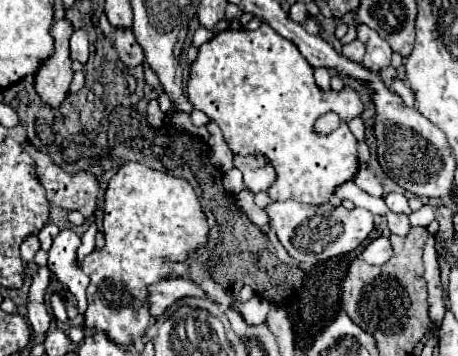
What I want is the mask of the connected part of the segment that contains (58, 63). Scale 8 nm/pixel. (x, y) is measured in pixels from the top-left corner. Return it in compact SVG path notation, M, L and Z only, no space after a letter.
M67 17L59 19L55 21L51 33L55 37L55 53L41 65L39 73L35 75L35 89L47 105L59 107L67 97L73 77L69 53L69 37L73 33L73 25Z

